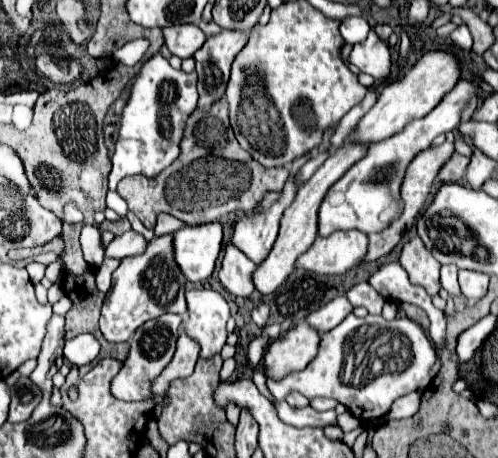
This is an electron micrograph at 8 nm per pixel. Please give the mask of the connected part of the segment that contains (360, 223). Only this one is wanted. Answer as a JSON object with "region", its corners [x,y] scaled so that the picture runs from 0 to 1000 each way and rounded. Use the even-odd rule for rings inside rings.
{"region":[[[924,175],[912,188],[912,201],[896,205],[888,227],[871,236],[847,262],[823,266],[799,297],[783,297],[759,314],[739,323],[739,336],[727,354],[715,354],[655,424],[643,463],[639,463],[639,511],[663,515],[675,502],[719,502],[731,511],[759,511],[775,502],[799,472],[807,467],[807,432],[803,410],[815,384],[823,354],[839,341],[839,332],[859,328],[876,297],[912,284],[924,262],[928,245],[940,231],[944,214],[964,214],[968,188],[960,175]]]}

